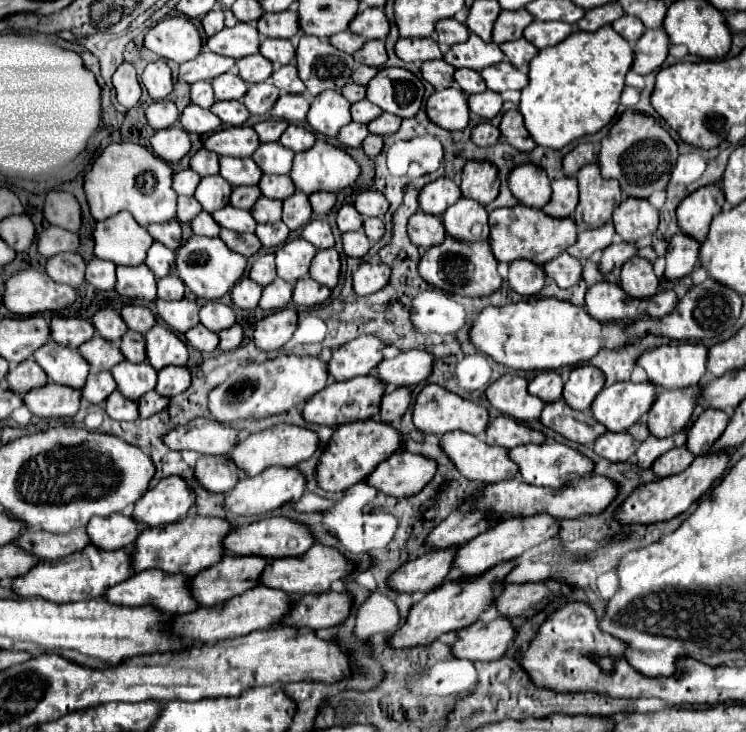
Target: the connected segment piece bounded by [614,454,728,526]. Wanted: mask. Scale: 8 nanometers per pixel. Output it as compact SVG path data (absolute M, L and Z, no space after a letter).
M728 454L698 456L682 474L656 478L648 484L642 484L614 510L614 520L618 520L618 524L644 524L644 526L672 520L674 516L686 512L694 502L702 498L702 494L710 490L710 486L716 480L720 480L720 476L726 470L726 464L728 464Z

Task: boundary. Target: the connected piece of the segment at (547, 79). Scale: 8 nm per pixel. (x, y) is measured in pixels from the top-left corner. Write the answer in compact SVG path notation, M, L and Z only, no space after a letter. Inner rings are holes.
M610 26L598 32L574 32L556 48L540 50L530 62L528 86L520 96L524 126L538 146L560 150L572 140L608 126L620 106L624 76L634 60L632 46Z

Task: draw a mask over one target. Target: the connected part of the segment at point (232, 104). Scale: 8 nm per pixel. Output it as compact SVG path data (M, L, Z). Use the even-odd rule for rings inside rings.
M240 100L214 102L210 106L210 110L212 110L212 114L216 114L228 126L242 126L250 116L250 112L244 108L244 104Z

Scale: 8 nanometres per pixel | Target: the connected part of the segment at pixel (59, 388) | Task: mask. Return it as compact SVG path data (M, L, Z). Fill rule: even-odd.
M44 384L22 396L24 406L38 418L66 418L80 408L80 392L62 384Z

